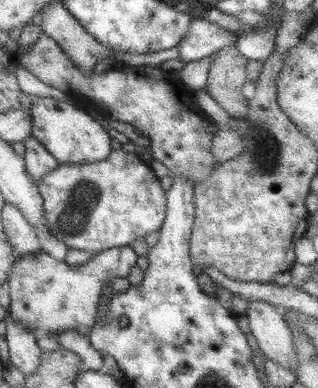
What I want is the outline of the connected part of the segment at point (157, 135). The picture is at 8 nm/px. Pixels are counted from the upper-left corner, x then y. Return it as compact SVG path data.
M43 32L34 46L29 46L28 50L23 50L23 48L19 50L19 64L20 67L37 76L44 84L58 88L66 94L72 94L72 96L74 96L74 91L80 92L100 108L108 110L112 120L127 122L141 130L151 141L153 158L168 167L170 177L174 178L176 175L180 175L180 177L186 177L188 181L192 181L196 185L208 179L210 173L219 166L220 163L216 162L216 158L212 156L213 140L216 132L213 133L206 128L210 118L198 107L194 91L184 85L182 81L179 81L175 71L164 71L161 69L161 65L153 67L145 64L124 66L122 70L111 68L109 71L102 73L84 74L70 60L63 48Z

